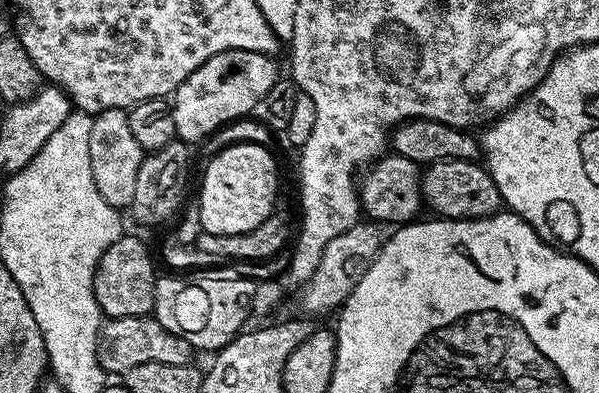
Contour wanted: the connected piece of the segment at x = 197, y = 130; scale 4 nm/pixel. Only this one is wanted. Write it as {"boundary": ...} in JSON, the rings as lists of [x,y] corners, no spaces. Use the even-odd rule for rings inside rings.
{"boundary":[[[227,51],[210,57],[174,92],[171,104],[177,136],[185,144],[193,145],[223,123],[232,123],[243,115],[251,116],[258,101],[270,93],[270,85],[277,81],[276,62],[271,55],[249,51]]]}

